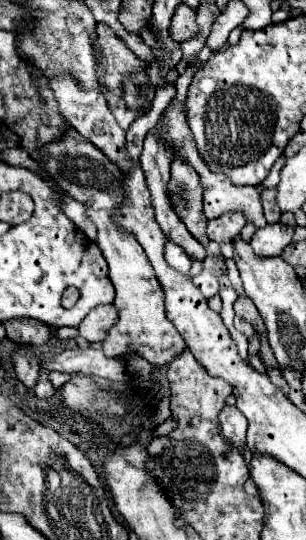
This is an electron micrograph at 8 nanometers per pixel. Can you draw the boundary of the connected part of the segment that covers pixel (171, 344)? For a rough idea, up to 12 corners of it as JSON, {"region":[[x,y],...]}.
{"region":[[109,210],[87,216],[109,264],[119,322],[105,356],[137,352],[155,368],[187,344],[135,236]]}

